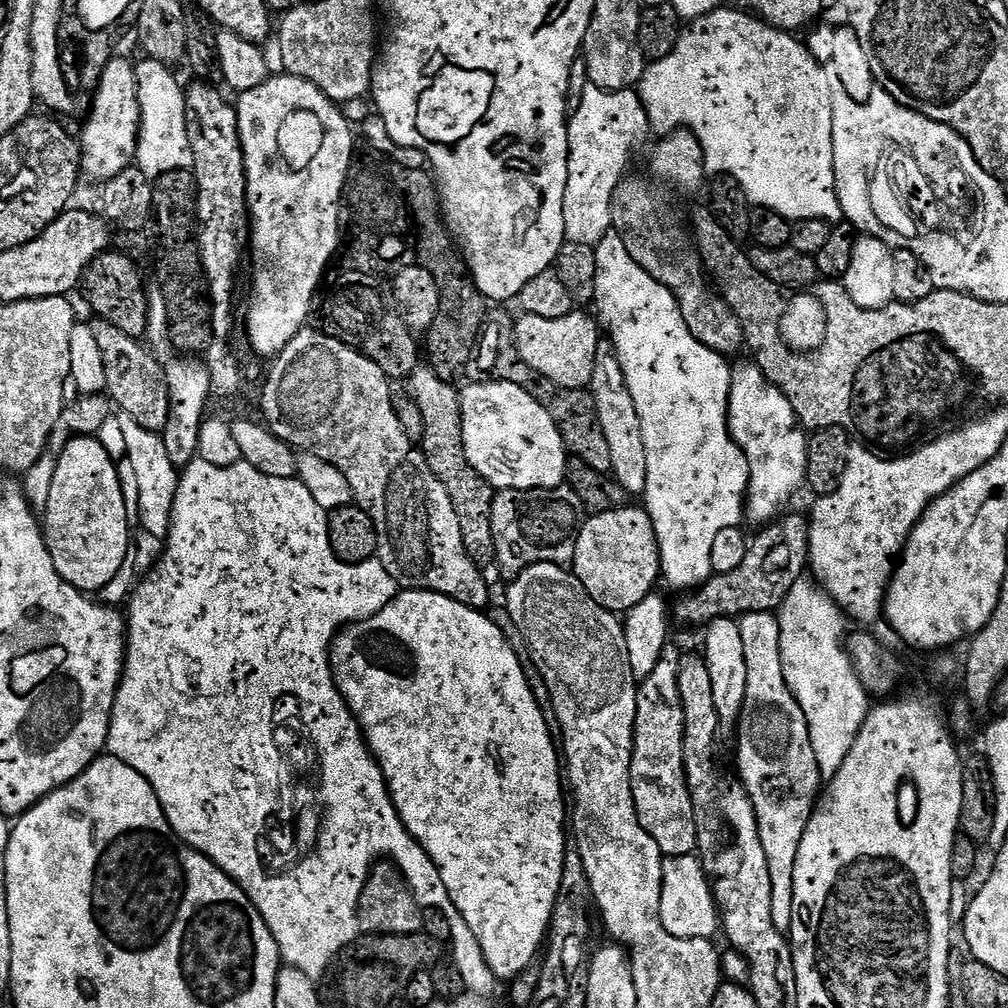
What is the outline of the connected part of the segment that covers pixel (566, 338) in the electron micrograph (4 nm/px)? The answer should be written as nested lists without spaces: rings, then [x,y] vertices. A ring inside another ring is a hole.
[[[574,310],[566,318],[521,315],[515,321],[517,354],[539,375],[560,388],[587,389],[592,383],[594,362],[602,343],[602,328],[595,315]]]

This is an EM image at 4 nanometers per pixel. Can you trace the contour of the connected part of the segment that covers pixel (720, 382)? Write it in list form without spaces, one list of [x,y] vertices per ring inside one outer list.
[[[616,231],[606,233],[594,247],[594,312],[606,329],[612,351],[622,366],[626,386],[630,386],[630,398],[634,398],[638,422],[642,422],[642,442],[646,442],[646,490],[642,507],[648,512],[657,535],[660,575],[664,584],[666,582],[681,592],[694,590],[714,575],[710,554],[718,533],[741,527],[746,520],[750,466],[746,462],[746,454],[742,454],[728,428],[732,364],[690,334],[690,326],[686,326],[686,318],[682,318],[682,310],[674,294],[670,294],[666,286],[646,274],[646,270],[630,258],[626,242],[622,242]]]

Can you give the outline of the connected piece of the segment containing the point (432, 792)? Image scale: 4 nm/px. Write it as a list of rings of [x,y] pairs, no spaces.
[[[404,590],[385,606],[379,614],[371,620],[359,620],[357,624],[349,624],[340,629],[336,636],[332,639],[332,676],[336,680],[336,689],[342,694],[342,698],[347,702],[348,709],[352,711],[357,722],[360,723],[360,731],[364,734],[364,739],[368,742],[368,748],[372,751],[376,761],[380,763],[380,769],[384,775],[384,781],[388,783],[388,792],[392,795],[392,801],[396,807],[396,813],[400,815],[401,822],[406,826],[408,833],[418,841],[422,846],[422,850],[426,850],[437,868],[441,872],[442,882],[446,886],[446,890],[453,900],[454,906],[461,912],[462,918],[466,920],[466,925],[470,926],[474,932],[475,938],[481,943],[482,953],[485,955],[486,962],[492,968],[492,975],[498,981],[505,980],[511,982],[517,976],[525,975],[529,971],[528,968],[532,964],[532,959],[536,955],[541,955],[542,949],[546,944],[546,937],[549,935],[552,927],[552,911],[554,910],[554,902],[558,898],[558,886],[562,882],[562,866],[564,865],[564,853],[566,851],[566,843],[564,844],[564,824],[566,828],[566,812],[564,816],[564,788],[566,792],[566,784],[562,779],[562,756],[558,751],[557,741],[552,740],[550,730],[546,724],[544,717],[544,708],[536,700],[536,695],[532,692],[532,687],[528,681],[528,675],[524,673],[524,664],[522,657],[510,646],[510,642],[502,634],[502,630],[493,622],[491,615],[485,614],[481,609],[471,608],[462,602],[454,602],[454,598],[446,598],[437,592],[421,592],[419,590]]]

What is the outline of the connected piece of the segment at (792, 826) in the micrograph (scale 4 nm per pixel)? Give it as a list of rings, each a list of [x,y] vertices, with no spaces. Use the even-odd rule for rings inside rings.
[[[751,612],[739,617],[738,623],[746,653],[746,698],[738,721],[736,768],[740,771],[738,779],[756,811],[762,850],[766,850],[770,866],[774,926],[788,934],[792,931],[794,914],[794,866],[798,846],[802,834],[806,834],[822,784],[820,772],[814,766],[800,768],[797,772],[788,769],[792,764],[792,752],[788,747],[792,744],[794,751],[805,751],[810,730],[806,714],[802,714],[802,706],[798,706],[796,695],[786,686],[782,674],[779,619],[770,612]]]

